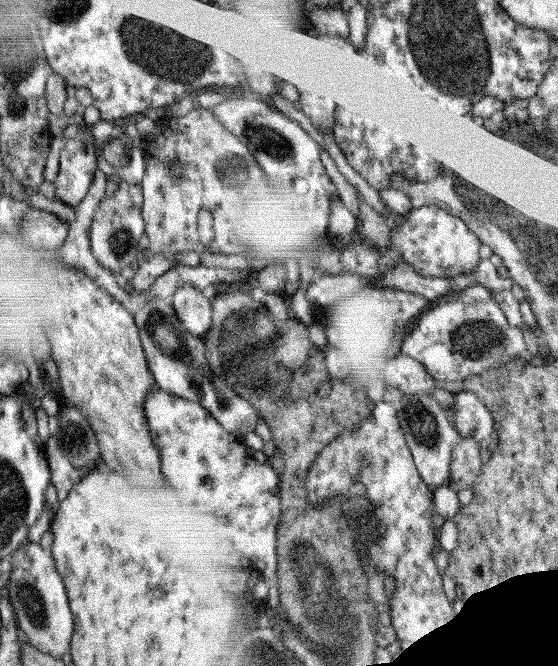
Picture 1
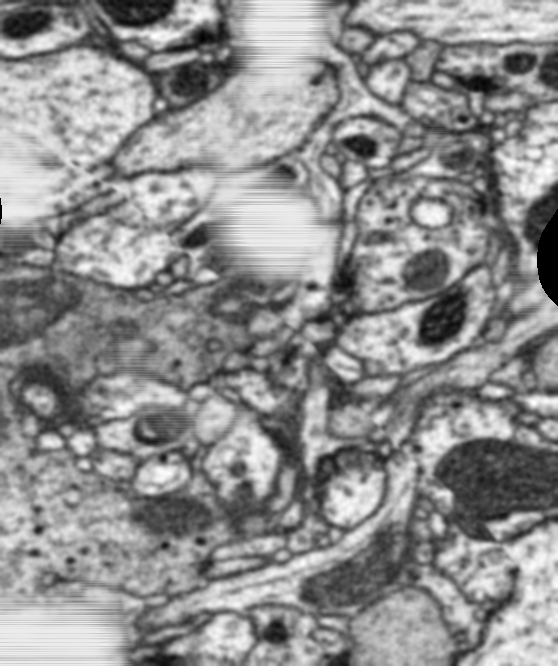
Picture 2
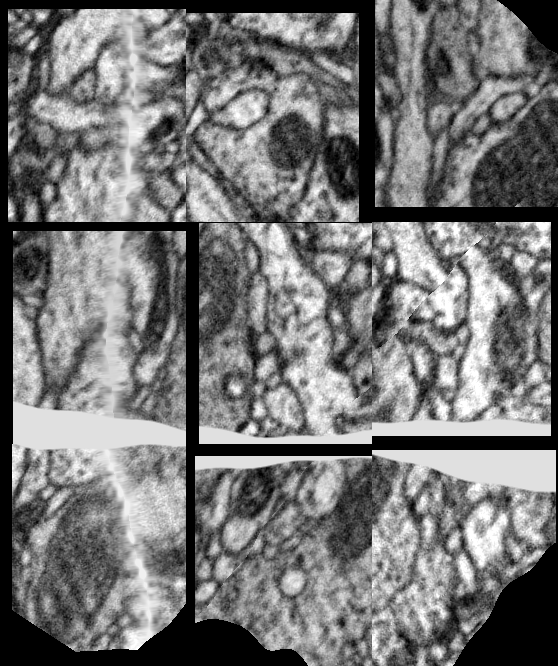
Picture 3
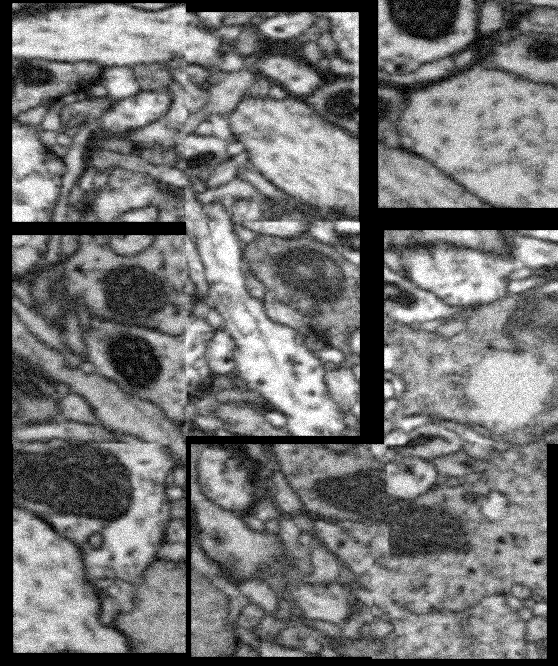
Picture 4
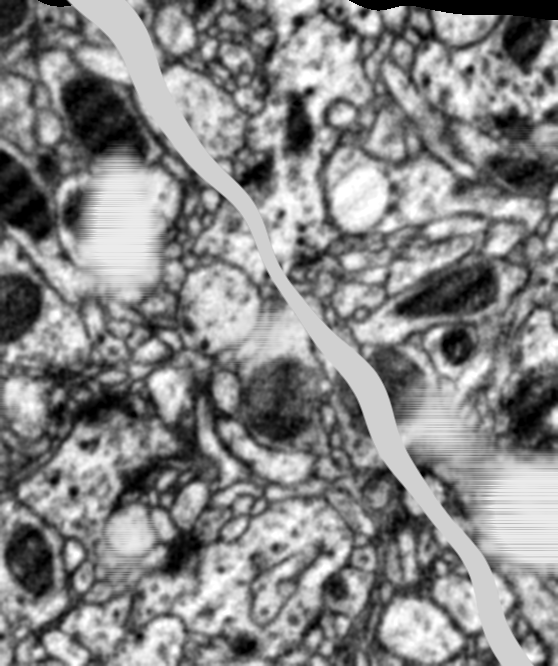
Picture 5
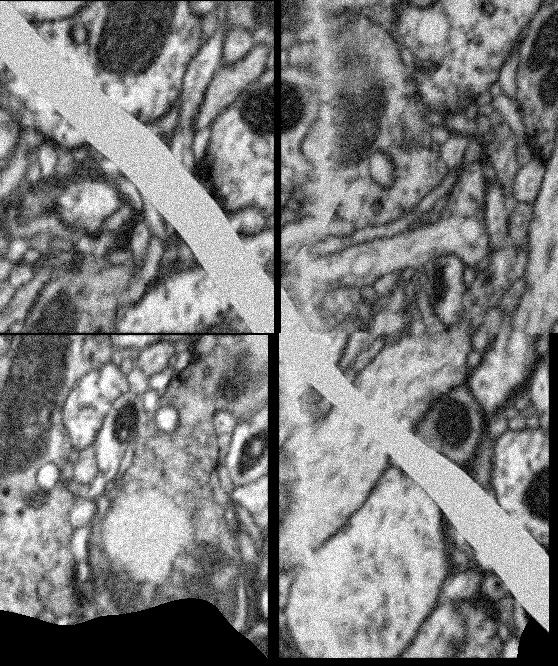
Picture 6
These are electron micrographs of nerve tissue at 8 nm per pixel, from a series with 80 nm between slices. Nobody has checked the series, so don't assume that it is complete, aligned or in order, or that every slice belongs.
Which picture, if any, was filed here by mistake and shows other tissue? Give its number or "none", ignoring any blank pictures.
5

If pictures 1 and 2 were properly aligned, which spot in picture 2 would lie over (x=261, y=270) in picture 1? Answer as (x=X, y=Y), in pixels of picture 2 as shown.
(x=327, y=286)

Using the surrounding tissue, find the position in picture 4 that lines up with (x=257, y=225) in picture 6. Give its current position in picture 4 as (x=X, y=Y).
(x=230, y=336)

